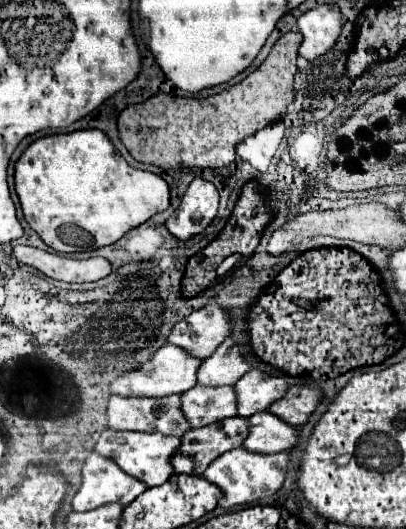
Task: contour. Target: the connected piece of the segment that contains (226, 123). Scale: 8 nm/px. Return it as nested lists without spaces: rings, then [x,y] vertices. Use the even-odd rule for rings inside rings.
[[[284,33],[272,47],[266,61],[244,81],[204,99],[186,99],[158,93],[144,103],[128,105],[118,117],[118,133],[128,153],[140,161],[162,169],[180,167],[226,167],[236,159],[236,145],[248,135],[278,123],[294,99],[292,83],[302,33]]]

